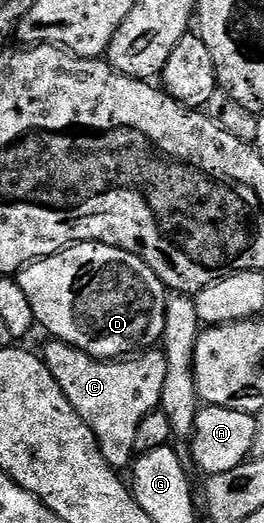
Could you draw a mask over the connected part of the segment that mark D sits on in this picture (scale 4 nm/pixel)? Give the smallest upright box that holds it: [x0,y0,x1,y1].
[18,241,169,359]

